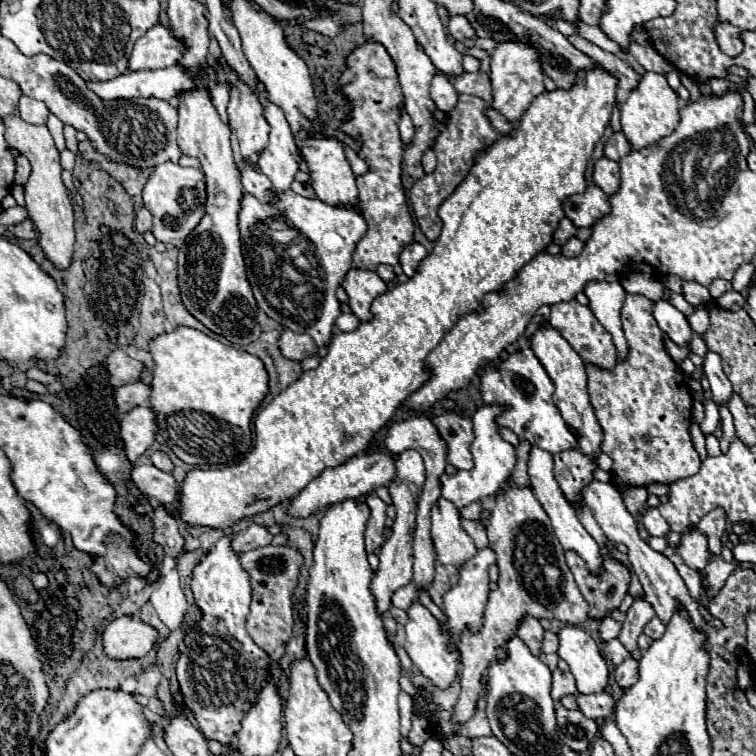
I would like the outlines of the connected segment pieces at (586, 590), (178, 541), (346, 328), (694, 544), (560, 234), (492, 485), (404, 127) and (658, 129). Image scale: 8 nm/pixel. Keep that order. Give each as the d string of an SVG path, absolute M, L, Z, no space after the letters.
M600 546L600 556L602 556L602 570L600 574L594 574L588 570L588 566L584 564L584 560L574 552L574 550L564 550L566 556L566 564L570 568L570 572L574 574L576 586L582 592L584 600L588 602L590 610L588 610L588 618L590 620L602 620L604 616L608 616L612 610L616 610L624 596L628 594L628 586L630 586L630 570L616 558L610 558L610 548L608 546Z
M150 500L154 504L154 512L152 512L152 540L156 544L160 544L164 548L164 552L168 556L178 556L178 552L184 550L184 538L182 534L178 536L178 520L174 516L170 516L164 506L158 500Z
M342 314L338 320L336 320L336 326L340 328L342 332L350 332L360 324L360 320L354 316L354 314Z
M698 530L682 536L682 542L678 544L678 554L682 556L686 566L700 572L706 566L706 560L710 558L706 536L702 536Z
M562 218L560 220L560 224L558 224L558 228L554 230L554 244L558 244L558 246L562 246L562 244L566 244L566 240L570 240L572 236L576 234L576 226L568 220L568 218Z
M480 406L474 414L474 434L476 440L472 442L472 458L474 458L474 468L472 470L458 470L456 474L444 474L442 476L442 496L446 500L450 500L452 504L456 504L458 508L464 508L472 502L484 500L492 494L498 492L498 488L502 488L502 484L510 478L514 464L516 464L516 454L514 454L514 446L508 444L506 440L500 438L498 434L498 426L494 422L494 418L502 412L502 408L498 406Z
M402 110L402 120L400 120L400 138L406 146L412 144L412 140L414 140L414 124L404 110Z
M646 72L634 92L630 92L628 100L620 106L622 114L622 132L626 134L632 150L656 144L666 134L672 134L678 126L678 96L668 86L666 78L656 72Z

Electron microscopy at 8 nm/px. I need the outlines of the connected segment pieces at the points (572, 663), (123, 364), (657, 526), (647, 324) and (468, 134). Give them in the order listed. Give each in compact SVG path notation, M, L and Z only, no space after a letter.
M566 624L558 630L558 656L570 666L580 694L598 694L608 684L608 666L598 644L578 626Z
M116 348L114 352L110 352L110 356L106 358L106 372L108 372L108 382L112 388L124 386L124 384L132 384L138 380L142 370L142 364L132 360L124 350Z
M648 508L642 516L642 524L644 524L644 528L648 530L650 536L666 536L668 534L668 524L660 516L658 508Z
M628 294L621 309L621 321L624 334L626 334L626 342L628 342L626 358L618 358L610 370L598 368L594 364L586 364L590 402L594 406L594 414L602 428L602 434L604 434L600 448L614 462L612 470L610 470L612 482L622 492L628 488L648 486L654 482L672 484L676 480L694 476L700 470L702 460L690 440L692 396L684 382L684 374L680 372L678 364L670 358L670 354L664 348L662 330L658 328L656 320L652 316L652 302L646 296L630 296Z
M458 94L458 102L454 106L452 112L448 112L448 120L446 120L446 130L442 130L436 138L434 144L434 152L438 158L438 166L432 174L426 174L424 178L420 178L412 190L410 190L410 202L416 214L416 222L420 226L420 230L424 232L424 236L428 240L436 240L440 236L442 230L442 222L438 218L438 206L442 204L442 200L446 200L454 188L464 180L464 176L468 174L470 166L472 166L472 158L478 150L488 148L496 138L496 130L492 128L488 116L484 114L486 102L478 96L472 94Z

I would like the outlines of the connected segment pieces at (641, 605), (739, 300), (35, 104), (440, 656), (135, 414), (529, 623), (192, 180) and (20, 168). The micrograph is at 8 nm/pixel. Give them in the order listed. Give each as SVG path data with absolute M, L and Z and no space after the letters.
M644 598L634 600L632 608L626 612L626 618L622 622L622 632L618 636L618 640L624 644L624 648L630 652L630 656L634 660L640 660L640 648L636 644L638 636L642 634L644 626L654 618L654 610L650 608L650 604L646 604Z
M730 290L730 292L722 294L722 296L716 300L716 304L718 304L720 308L724 308L724 310L738 310L738 308L744 308L744 306L746 306L746 300L744 300L744 296L742 296L740 292Z
M22 96L18 110L20 110L22 120L28 122L28 124L46 124L48 122L50 112L48 112L46 104L40 102L40 100L34 100L30 96Z
M412 602L412 606L406 610L406 614L408 614L408 622L404 626L404 630L406 630L404 648L406 648L408 656L412 658L414 666L426 678L430 678L438 688L448 688L460 670L460 652L450 650L446 634L438 626L438 620L420 602Z
M138 406L122 416L120 436L124 442L126 458L130 462L136 462L136 458L150 448L150 444L154 442L154 432L156 432L156 422L154 422L154 412L150 408Z
M524 616L516 628L516 636L522 638L524 644L530 648L530 652L534 652L536 656L540 656L542 634L544 634L544 628L540 626L540 622L534 616Z
M164 162L154 168L142 190L142 202L152 214L152 234L158 242L168 244L174 240L184 240L198 226L206 202L204 186L200 168L182 168L174 162Z
M18 156L18 164L16 164L16 174L14 174L14 184L16 186L26 186L30 178L30 162L24 156Z

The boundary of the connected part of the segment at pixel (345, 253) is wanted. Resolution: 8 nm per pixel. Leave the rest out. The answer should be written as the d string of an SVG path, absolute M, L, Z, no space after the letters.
M274 190L274 196L278 196L278 200L270 200L270 202L260 202L256 196L252 194L244 194L242 196L242 202L240 202L240 216L238 216L238 226L240 226L240 232L242 232L242 238L250 238L252 234L252 222L262 222L262 220L268 220L268 218L276 218L276 216L282 216L284 222L288 222L292 228L296 228L300 234L308 236L308 242L312 242L314 250L316 250L316 260L318 260L318 288L316 288L316 296L314 296L314 322L304 322L300 318L300 314L294 314L294 318L286 318L284 322L284 316L278 314L268 302L266 298L262 296L260 288L258 288L258 282L256 282L256 276L252 272L252 264L248 264L248 280L250 280L250 286L254 290L254 298L260 306L260 310L266 312L266 316L274 318L276 322L280 322L282 326L286 326L288 330L292 332L304 332L304 334L310 334L312 340L316 342L316 346L326 346L330 342L330 336L332 336L332 326L334 326L334 320L342 314L340 312L340 302L338 298L334 296L336 288L340 286L344 274L352 268L352 252L358 244L358 240L366 234L366 220L362 220L362 216L358 212L352 212L352 210L346 210L346 208L334 208L334 206L328 206L328 204L322 204L318 198L304 198L292 190Z

